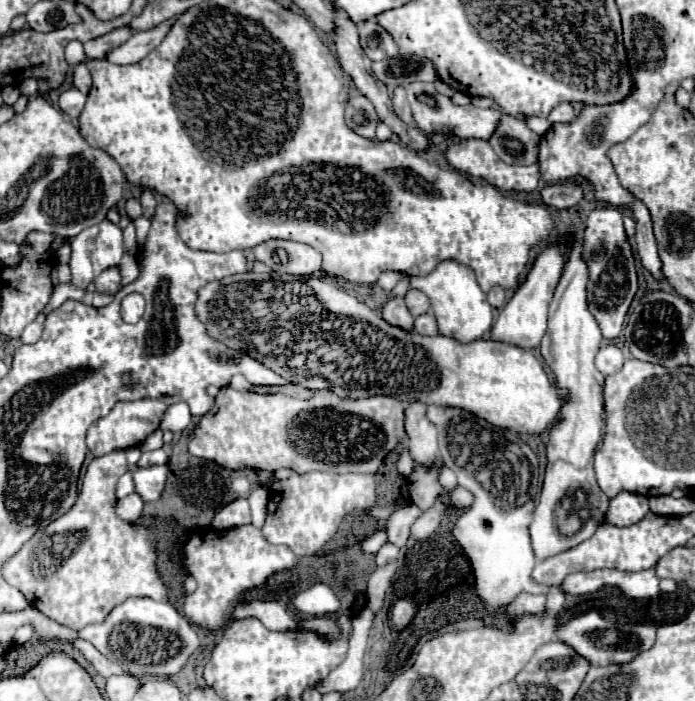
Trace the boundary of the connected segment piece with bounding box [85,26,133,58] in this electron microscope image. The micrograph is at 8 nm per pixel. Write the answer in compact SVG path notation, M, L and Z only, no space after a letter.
M117 28L117 30L111 30L99 38L93 38L85 44L85 54L87 58L105 58L113 48L121 46L123 42L127 42L129 38L133 36L133 28Z

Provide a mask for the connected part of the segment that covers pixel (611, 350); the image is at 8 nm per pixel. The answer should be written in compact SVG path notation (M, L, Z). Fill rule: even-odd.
M609 344L609 346L603 346L595 358L595 364L599 368L599 372L603 372L605 376L609 374L615 374L621 370L625 358L623 358L623 352L615 346L615 344Z

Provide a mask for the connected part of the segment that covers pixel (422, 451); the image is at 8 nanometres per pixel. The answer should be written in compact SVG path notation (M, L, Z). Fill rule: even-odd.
M413 402L405 410L405 430L409 436L409 452L415 462L423 462L431 466L435 458L439 458L437 448L437 430L425 416L427 406L421 402Z

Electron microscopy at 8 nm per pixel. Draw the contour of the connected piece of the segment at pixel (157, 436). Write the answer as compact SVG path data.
M155 430L153 434L149 434L143 442L141 442L141 450L155 450L155 448L161 448L163 446L163 432L161 430Z

